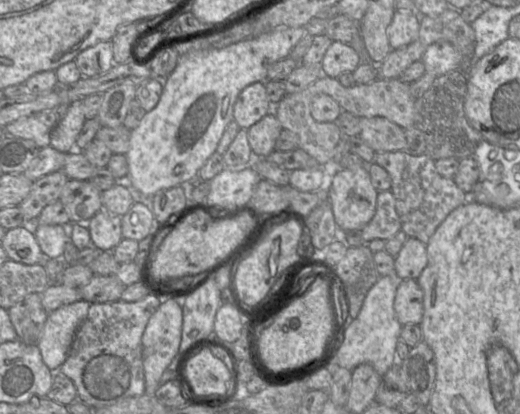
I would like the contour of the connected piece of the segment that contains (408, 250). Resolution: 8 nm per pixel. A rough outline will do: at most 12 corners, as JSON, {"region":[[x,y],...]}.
{"region":[[408,237],[394,260],[397,280],[417,280],[426,245]]}

